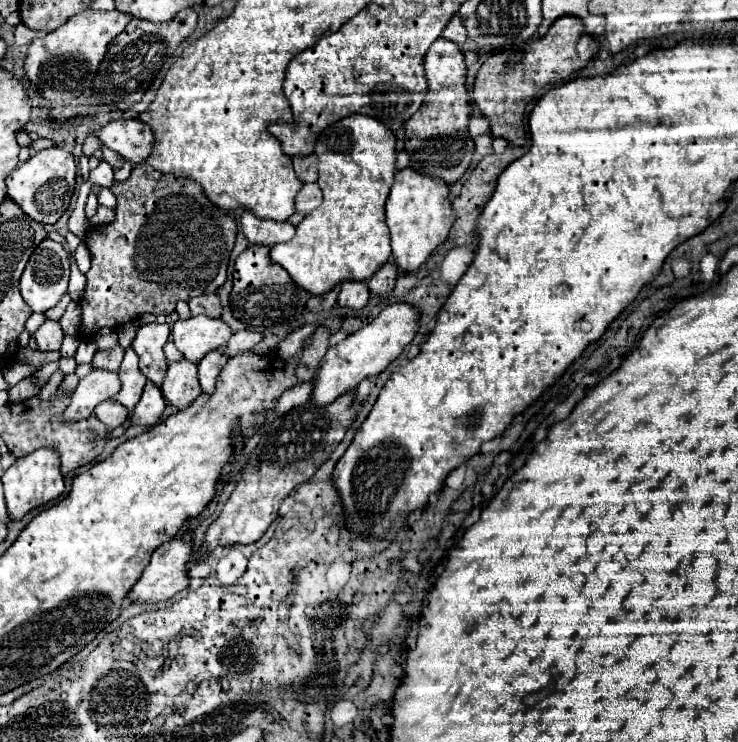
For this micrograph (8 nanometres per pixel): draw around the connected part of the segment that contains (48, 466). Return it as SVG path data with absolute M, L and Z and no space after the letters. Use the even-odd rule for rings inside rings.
M38 449L36 453L30 453L24 459L16 459L14 465L4 471L2 483L4 483L10 521L20 521L28 511L40 505L46 505L48 501L64 493L64 477L60 473L60 455L54 449Z

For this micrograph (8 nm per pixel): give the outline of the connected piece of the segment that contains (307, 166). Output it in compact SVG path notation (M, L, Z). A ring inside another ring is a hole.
M294 155L292 163L294 163L294 171L296 171L300 181L316 181L318 179L318 173L316 173L316 155L306 155L306 157Z

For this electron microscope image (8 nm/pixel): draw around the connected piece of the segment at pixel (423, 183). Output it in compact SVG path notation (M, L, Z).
M410 167L396 173L396 181L386 201L386 223L390 229L392 259L394 265L398 265L400 273L416 271L448 237L448 231L454 223L454 211L446 197L448 185L444 185L444 181L440 179L424 177Z

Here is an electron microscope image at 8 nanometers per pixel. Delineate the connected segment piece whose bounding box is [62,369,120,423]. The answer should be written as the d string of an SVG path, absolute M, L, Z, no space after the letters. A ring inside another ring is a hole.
M92 369L90 375L80 379L76 391L70 397L70 405L62 413L64 423L74 423L92 415L94 407L120 391L120 379L114 371Z

